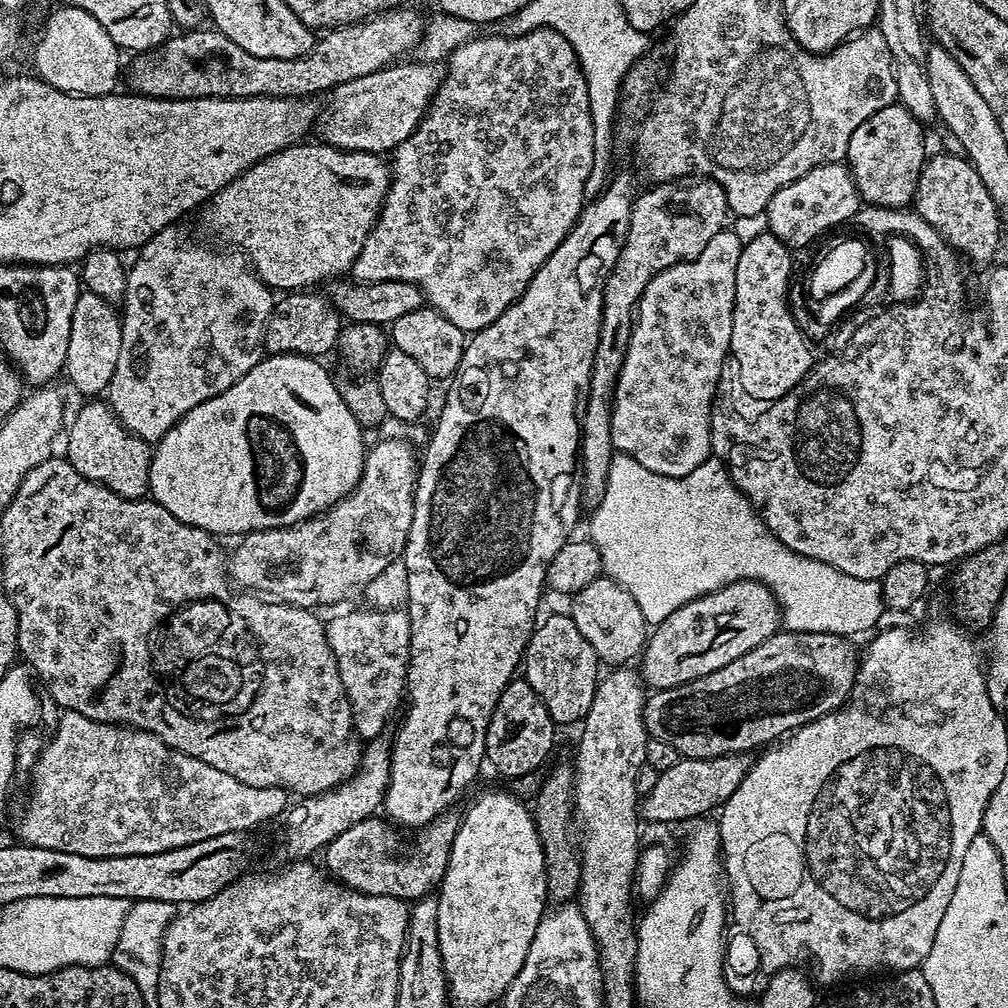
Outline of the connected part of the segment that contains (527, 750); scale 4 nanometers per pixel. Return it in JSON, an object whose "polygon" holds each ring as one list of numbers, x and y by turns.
{"polygon":[[513,678,502,690,486,730,484,755,487,763,492,763,502,775,511,778,536,772,547,762,556,744,556,732,558,725,552,721,542,698,534,692,534,686,523,678]]}

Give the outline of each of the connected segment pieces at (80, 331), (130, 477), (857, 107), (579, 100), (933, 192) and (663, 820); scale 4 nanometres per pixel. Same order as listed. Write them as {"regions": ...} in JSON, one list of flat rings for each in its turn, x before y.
{"regions":[[[84,290,81,291,78,302,74,302,74,318,70,322,70,338,66,346,66,362,64,372,72,379,72,384,80,392,88,394,107,393,108,383,114,378,114,366,118,366,118,354,122,350,122,334,118,327,118,312,114,309,113,301,98,298,98,294]],[[92,398,89,404,84,404,76,412,76,417,71,417,70,423,66,428,66,436,68,432,68,452,66,452,66,459,74,466,74,470,78,470,78,474,82,474,86,478,90,478,94,482,98,482,102,486,106,486,110,490,114,490,119,496,125,496,131,500,139,500,149,495,150,489,148,486,148,475,150,474,150,466,152,465,153,449,150,447,149,441,143,440,141,436,135,436,130,429,124,427,124,423,112,411,112,405,100,398]],[[681,12,675,17,671,28,672,64,668,70,669,79,658,86,652,82,648,73,638,72,639,69,633,68,623,82,622,90,626,95,622,104,623,109,626,108,630,114,644,115,640,120,640,132,632,136,634,150,640,155,647,174,654,182,676,182,687,178,715,180,723,186,727,204,735,217,767,211,770,200,778,190,806,175,816,165,841,163,848,155,850,137,854,135,854,130,858,130,858,126,862,126,862,122,866,122,870,114,878,114,878,110,897,103,898,100,898,82,895,81,890,49,876,26,855,33,831,52,823,54,806,51,792,32,788,31,785,16,687,16,685,12]],[[538,28,533,30,533,32,522,33,520,36,509,34,502,34,502,36,483,36,483,34,477,34,472,39,466,41,465,44,453,49,446,61,448,61,448,72,446,68,440,81,440,87,437,88,436,96,433,98,431,106,428,107,424,119,416,127,414,134,410,134,410,138,406,138,406,142,399,144,391,153,388,193,384,199,383,206,380,208,380,214,376,217,376,224,370,230,370,234,358,254,358,258,352,263,350,272,355,279,369,284,382,282,383,280,405,280,411,284,419,284,420,289,424,291,427,307,438,310,446,318,450,318,450,322,454,322,454,326,458,326,465,334,475,334,483,330,486,326,490,326,490,322,494,322,494,318,498,318,503,314,521,296,526,290,526,286,530,286,534,274,538,274,540,267,548,261,550,254,554,254,554,250,558,250,558,246,568,237,572,232,573,226,579,220,580,213,583,212,586,203,584,191,587,190,588,179,594,174,595,169,594,122,591,120,590,94,587,92,587,80,584,77,583,66,576,56,575,48,566,37,563,37,562,34,552,28]],[[939,155,925,159,916,187,915,215,930,222,957,253,972,260,988,260,1000,248,1001,209,990,198,990,190,986,190,982,178,978,178,978,170,972,168,967,158]],[[729,754,718,758,681,758,676,765,659,773,654,790,642,800,642,816,645,821,657,820,660,824,676,824,679,820,691,822,704,818,708,812,719,809,738,790,742,778,749,770,750,760,744,754]]]}

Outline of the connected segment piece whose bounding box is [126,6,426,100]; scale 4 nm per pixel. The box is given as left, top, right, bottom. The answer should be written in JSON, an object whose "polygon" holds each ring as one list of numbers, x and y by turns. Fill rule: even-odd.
{"polygon":[[405,6,400,8,392,8,386,12,379,12,375,16,371,16,366,20,359,20,355,24,344,24,340,27,331,27,327,29,317,39,315,48,311,48,306,54,302,54,293,60,286,58,254,58,254,54,246,54,246,50,242,50,242,46,237,46,236,43,230,42,230,38,226,38,226,34,217,32,211,27,203,26,195,30,185,31,182,36,177,34,169,35,168,39,155,50,149,50,143,54,136,54,131,57,132,61,127,61,126,72,128,68,128,84,133,93,138,96,156,96,159,100,197,100,198,98,214,98,215,96,237,96,238,98,250,98,251,96,283,96,285,98,304,98,300,96,312,96,315,92,322,92,331,90,342,86,346,82,354,82,354,78,362,78,366,74,374,74,378,70,388,67,389,64,397,63,397,60,403,54,408,52,420,40,420,34,425,31,426,24,421,20,418,13,412,9,412,6]]}

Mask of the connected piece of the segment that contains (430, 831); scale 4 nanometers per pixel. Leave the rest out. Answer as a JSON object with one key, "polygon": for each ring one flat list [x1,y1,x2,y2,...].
{"polygon":[[379,815,367,816,362,822,350,826,350,830,342,830,342,834,328,844,324,850,325,869,347,888,362,893,396,897,395,888,427,888,429,893,433,893,446,874,452,843,460,828,461,817,452,815,438,816,425,824,415,833,416,841,397,860,397,829]]}

